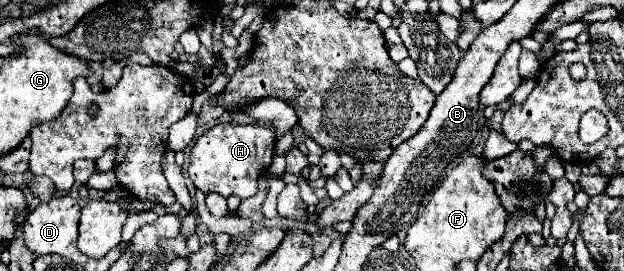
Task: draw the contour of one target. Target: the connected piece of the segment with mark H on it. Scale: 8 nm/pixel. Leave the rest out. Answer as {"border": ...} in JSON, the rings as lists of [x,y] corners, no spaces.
{"border":[[[215,125],[195,141],[193,185],[203,193],[219,193],[223,197],[239,195],[247,199],[257,193],[259,177],[269,169],[275,149],[275,131],[267,125]]]}

